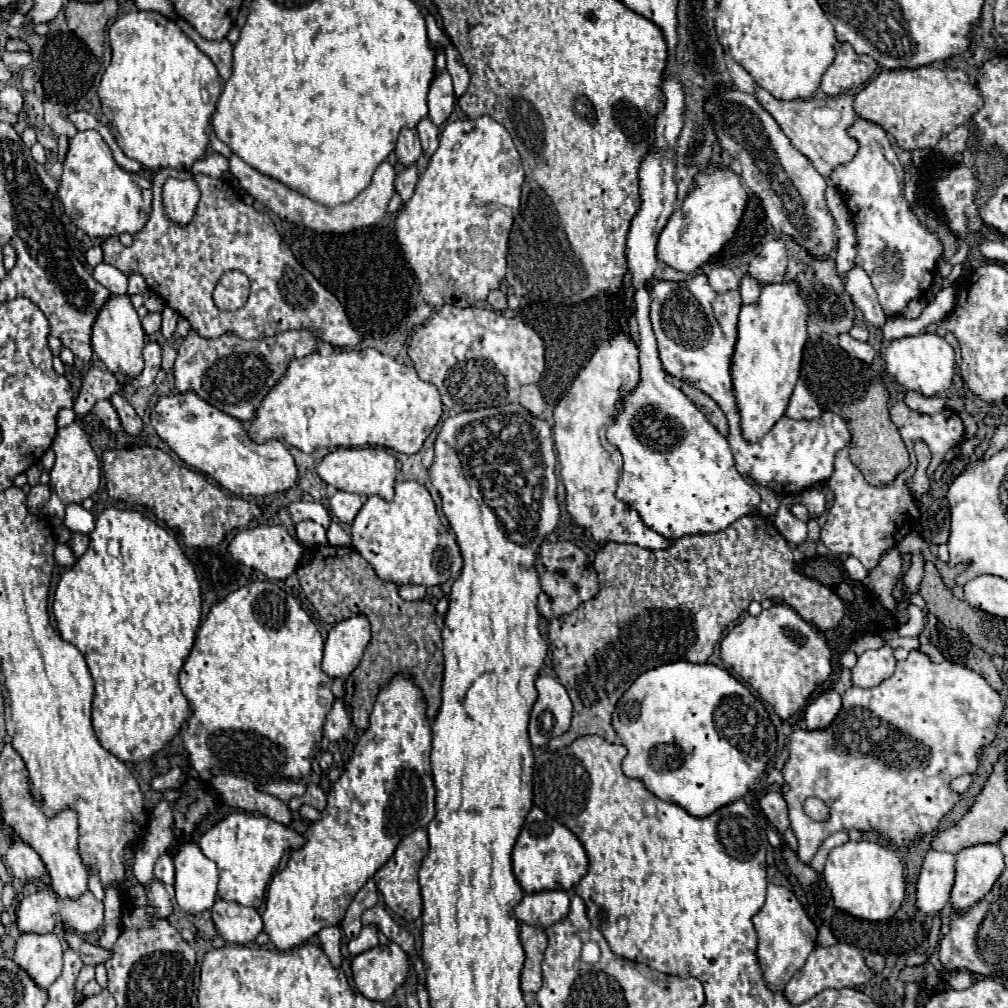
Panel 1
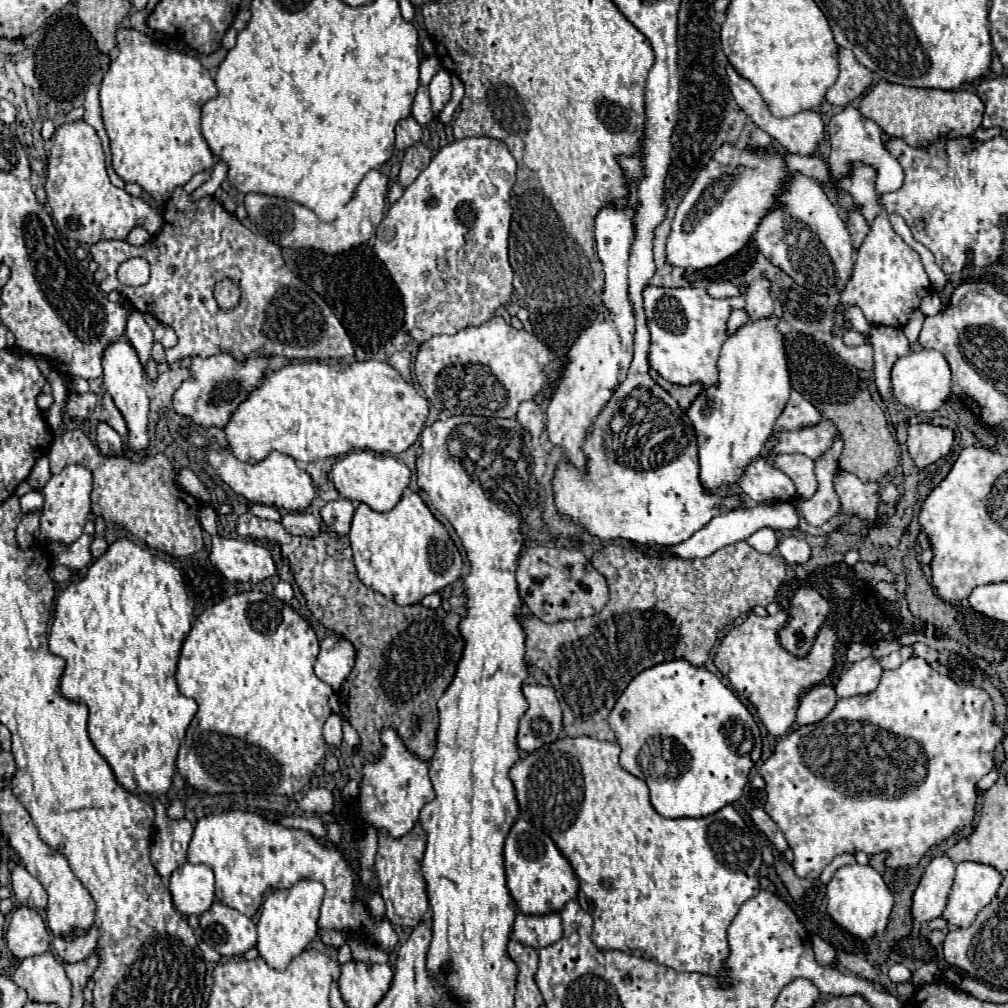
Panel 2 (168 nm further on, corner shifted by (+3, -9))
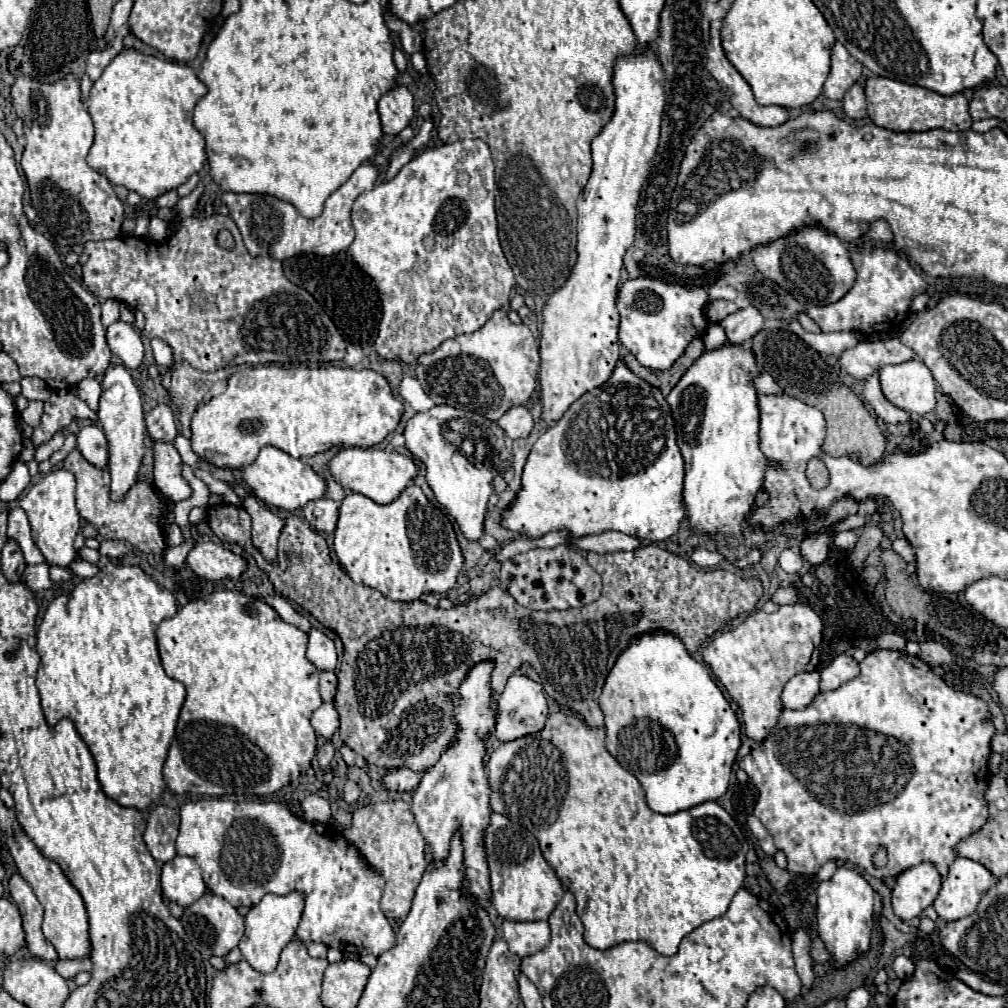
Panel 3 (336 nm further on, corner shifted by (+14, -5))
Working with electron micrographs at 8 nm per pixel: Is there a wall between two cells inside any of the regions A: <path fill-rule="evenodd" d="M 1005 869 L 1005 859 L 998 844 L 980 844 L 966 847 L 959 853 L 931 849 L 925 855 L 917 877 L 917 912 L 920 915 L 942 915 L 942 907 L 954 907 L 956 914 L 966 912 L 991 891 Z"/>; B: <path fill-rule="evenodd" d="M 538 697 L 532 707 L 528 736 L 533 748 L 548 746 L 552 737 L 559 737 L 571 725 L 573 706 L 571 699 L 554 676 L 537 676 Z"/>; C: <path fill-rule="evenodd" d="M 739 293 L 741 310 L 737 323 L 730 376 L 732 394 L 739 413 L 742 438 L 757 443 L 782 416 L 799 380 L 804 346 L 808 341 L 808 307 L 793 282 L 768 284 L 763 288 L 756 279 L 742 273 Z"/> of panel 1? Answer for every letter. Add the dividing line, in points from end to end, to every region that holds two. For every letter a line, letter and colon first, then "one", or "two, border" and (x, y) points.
A: two, border (955, 854), (954, 881), (948, 899), (949, 904)
B: one
C: two, border (761, 288), (754, 302), (741, 306)

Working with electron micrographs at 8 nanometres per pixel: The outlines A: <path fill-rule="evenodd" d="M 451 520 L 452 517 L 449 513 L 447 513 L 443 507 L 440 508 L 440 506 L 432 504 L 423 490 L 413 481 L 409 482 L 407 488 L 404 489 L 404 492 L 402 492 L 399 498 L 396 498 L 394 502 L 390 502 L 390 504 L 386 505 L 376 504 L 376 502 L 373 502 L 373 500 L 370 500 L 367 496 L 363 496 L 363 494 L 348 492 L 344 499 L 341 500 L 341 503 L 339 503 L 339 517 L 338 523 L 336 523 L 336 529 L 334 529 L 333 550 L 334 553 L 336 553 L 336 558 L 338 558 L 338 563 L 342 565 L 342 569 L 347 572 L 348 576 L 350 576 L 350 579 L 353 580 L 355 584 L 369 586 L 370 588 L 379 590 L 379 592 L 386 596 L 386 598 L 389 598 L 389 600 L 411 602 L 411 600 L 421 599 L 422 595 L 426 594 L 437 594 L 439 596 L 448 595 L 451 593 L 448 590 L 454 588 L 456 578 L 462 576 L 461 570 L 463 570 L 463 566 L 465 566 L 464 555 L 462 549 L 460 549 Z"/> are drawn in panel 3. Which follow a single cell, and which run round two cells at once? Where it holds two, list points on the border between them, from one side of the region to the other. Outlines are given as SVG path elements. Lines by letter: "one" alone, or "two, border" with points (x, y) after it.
A: one

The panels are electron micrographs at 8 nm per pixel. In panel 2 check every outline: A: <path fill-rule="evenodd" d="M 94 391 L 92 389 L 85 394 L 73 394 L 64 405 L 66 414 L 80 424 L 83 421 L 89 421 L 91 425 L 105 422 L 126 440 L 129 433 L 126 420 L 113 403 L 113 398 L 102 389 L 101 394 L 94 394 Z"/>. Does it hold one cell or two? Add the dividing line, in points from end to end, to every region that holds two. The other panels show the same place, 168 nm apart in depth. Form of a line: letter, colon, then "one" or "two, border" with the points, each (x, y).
A: one

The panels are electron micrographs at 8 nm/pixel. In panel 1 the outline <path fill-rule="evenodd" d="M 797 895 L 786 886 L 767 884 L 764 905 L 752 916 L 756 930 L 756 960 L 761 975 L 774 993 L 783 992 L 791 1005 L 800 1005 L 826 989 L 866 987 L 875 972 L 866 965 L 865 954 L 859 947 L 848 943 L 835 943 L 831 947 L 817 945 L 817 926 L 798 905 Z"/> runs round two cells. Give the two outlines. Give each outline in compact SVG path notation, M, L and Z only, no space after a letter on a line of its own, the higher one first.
M767 884L764 905L752 916L757 936L756 960L768 990L774 993L784 992L788 981L805 965L810 952L817 946L818 927L798 905L796 896L786 886Z
M835 943L831 947L815 946L815 949L810 952L808 960L804 966L788 981L786 988L784 988L784 997L791 1005L800 1005L806 1001L819 995L821 991L826 989L842 988L860 988L866 987L873 977L876 977L875 972L866 965L864 961L865 954L859 947L848 945L848 943Z

